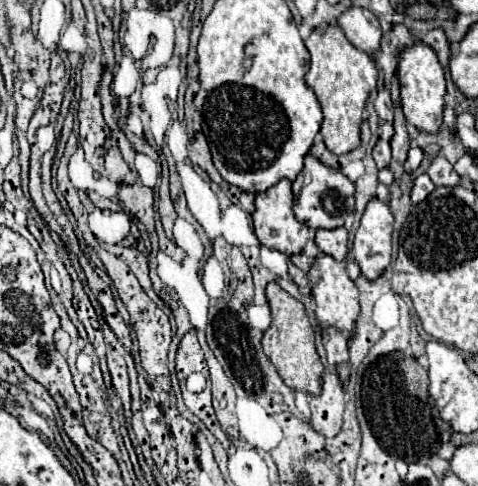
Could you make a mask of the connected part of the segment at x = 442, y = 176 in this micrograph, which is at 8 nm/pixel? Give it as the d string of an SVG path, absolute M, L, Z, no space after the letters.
M436 156L432 160L432 164L428 168L428 176L432 178L432 182L436 186L450 186L450 188L454 188L454 186L460 184L460 178L458 178L458 174L454 174L452 164L446 158L442 158L442 156Z

